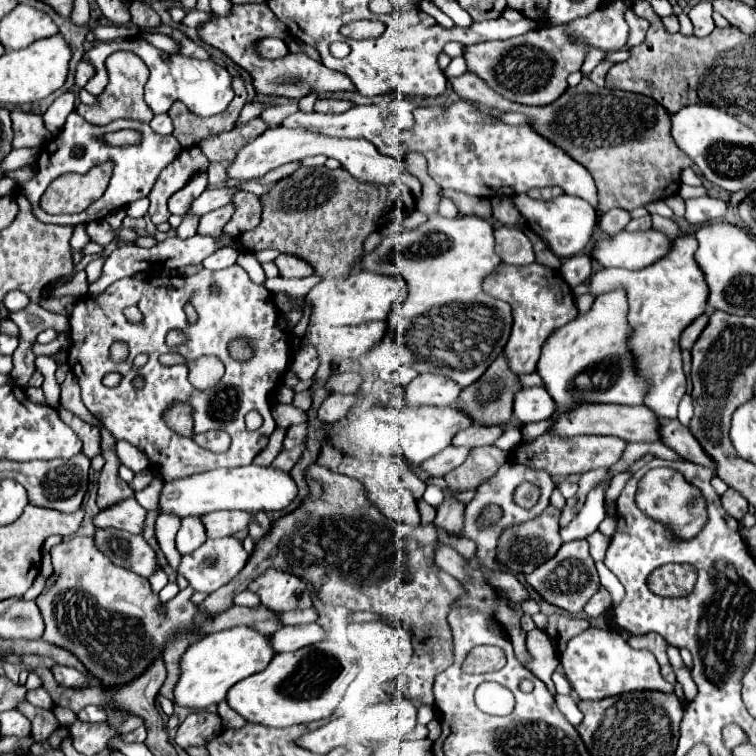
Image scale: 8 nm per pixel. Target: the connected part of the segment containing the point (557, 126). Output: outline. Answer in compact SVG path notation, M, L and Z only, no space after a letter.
M473 72L449 78L459 98L497 108L503 112L523 112L533 118L531 126L547 140L563 148L569 156L581 162L591 174L599 190L597 212L605 214L611 208L633 210L649 202L665 200L679 192L679 170L693 162L677 148L671 138L671 116L649 96L623 90L607 90L583 78L579 86L567 92L549 106L521 106L505 100Z

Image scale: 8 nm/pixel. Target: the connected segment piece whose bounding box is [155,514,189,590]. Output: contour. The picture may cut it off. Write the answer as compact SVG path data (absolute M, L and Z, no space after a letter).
M163 514L163 516L157 518L155 534L157 534L157 540L159 540L161 550L165 552L165 557L176 573L177 585L179 589L182 590L187 588L189 584L187 580L178 573L181 555L175 547L175 538L179 526L181 526L181 520L179 520L179 518L173 518L173 514Z

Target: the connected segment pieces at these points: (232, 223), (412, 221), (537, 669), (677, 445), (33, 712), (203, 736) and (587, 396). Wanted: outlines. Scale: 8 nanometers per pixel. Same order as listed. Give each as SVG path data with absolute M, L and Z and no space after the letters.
M239 192L233 200L235 216L225 224L225 234L239 236L261 222L261 198L249 192Z
M413 210L405 220L403 220L403 226L405 226L405 230L409 232L409 230L415 230L415 226L421 226L421 224L425 224L429 218L427 218L427 214L421 214L421 212L417 212L417 210Z
M531 630L527 634L527 652L531 660L525 664L541 682L545 682L548 690L555 695L556 689L551 675L559 665L558 656L555 656L555 650L547 638L545 632L541 630Z
M661 418L659 422L661 422L661 442L665 446L675 450L685 460L715 468L713 460L703 452L703 448L697 444L693 434L685 426L681 426L677 420L663 420Z
M21 702L17 710L31 720L31 724L33 724L31 738L33 738L35 742L45 742L47 732L49 732L49 730L55 730L55 728L59 726L59 722L57 722L57 718L53 716L51 710L37 708L37 706L29 704L29 702Z
M197 710L191 712L177 728L177 736L175 742L181 748L187 746L205 746L211 738L215 738L219 734L219 730L223 728L219 714L209 712L209 710Z
M623 288L599 294L589 312L579 314L561 330L555 330L541 350L537 372L545 388L557 402L557 414L579 402L645 404L649 380L637 370L637 358L631 354L631 326L627 322L627 296Z

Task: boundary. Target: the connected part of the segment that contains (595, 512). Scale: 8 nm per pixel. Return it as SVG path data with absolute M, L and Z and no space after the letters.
M601 482L599 486L595 486L589 492L587 502L581 508L581 512L573 518L573 522L569 522L567 526L561 528L563 542L587 538L591 532L595 532L599 528L599 524L607 516L605 514L605 490L607 490L607 486L609 486L609 482Z

